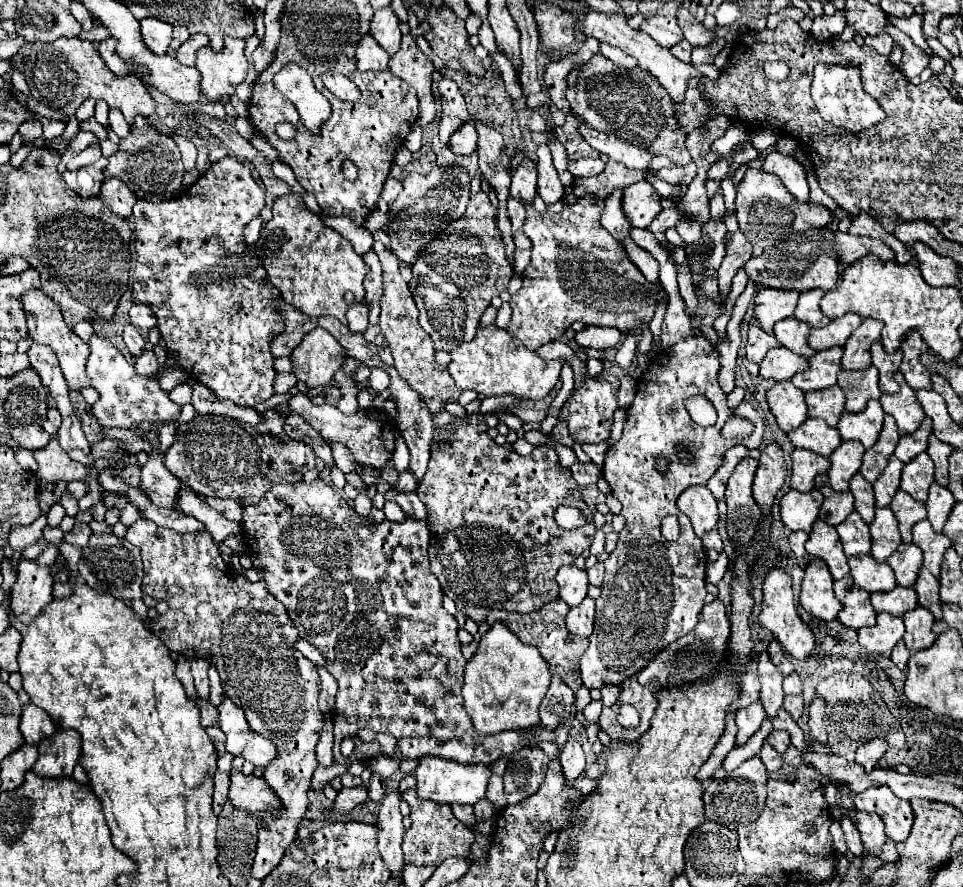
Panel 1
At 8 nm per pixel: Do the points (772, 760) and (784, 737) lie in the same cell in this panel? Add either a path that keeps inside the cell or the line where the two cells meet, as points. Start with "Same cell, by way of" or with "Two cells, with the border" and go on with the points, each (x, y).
Two cells, with the border (766, 742), (769, 742), (781, 755), (783, 755)

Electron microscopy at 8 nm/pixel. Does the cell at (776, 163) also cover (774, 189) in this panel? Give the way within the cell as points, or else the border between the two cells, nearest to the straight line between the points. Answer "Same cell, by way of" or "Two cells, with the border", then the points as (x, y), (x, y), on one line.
Two cells, with the border (762, 169), (764, 172), (779, 176), (786, 190), (796, 200), (800, 202), (809, 201)

